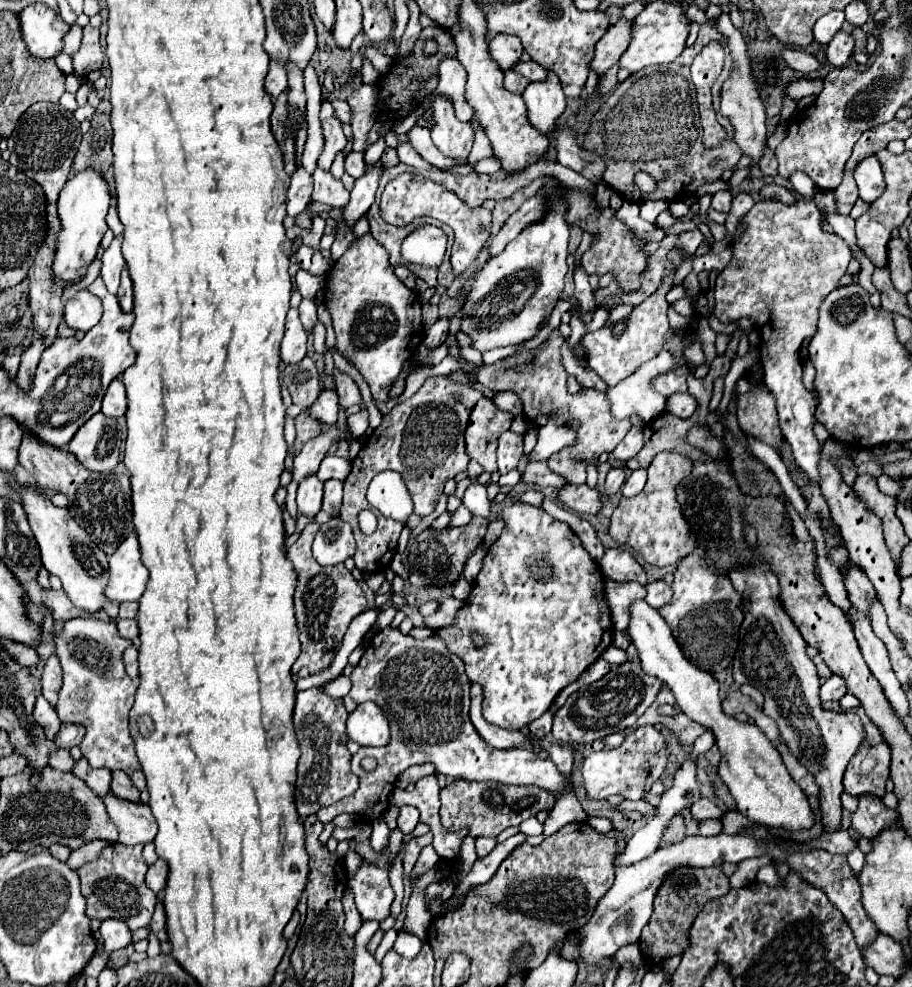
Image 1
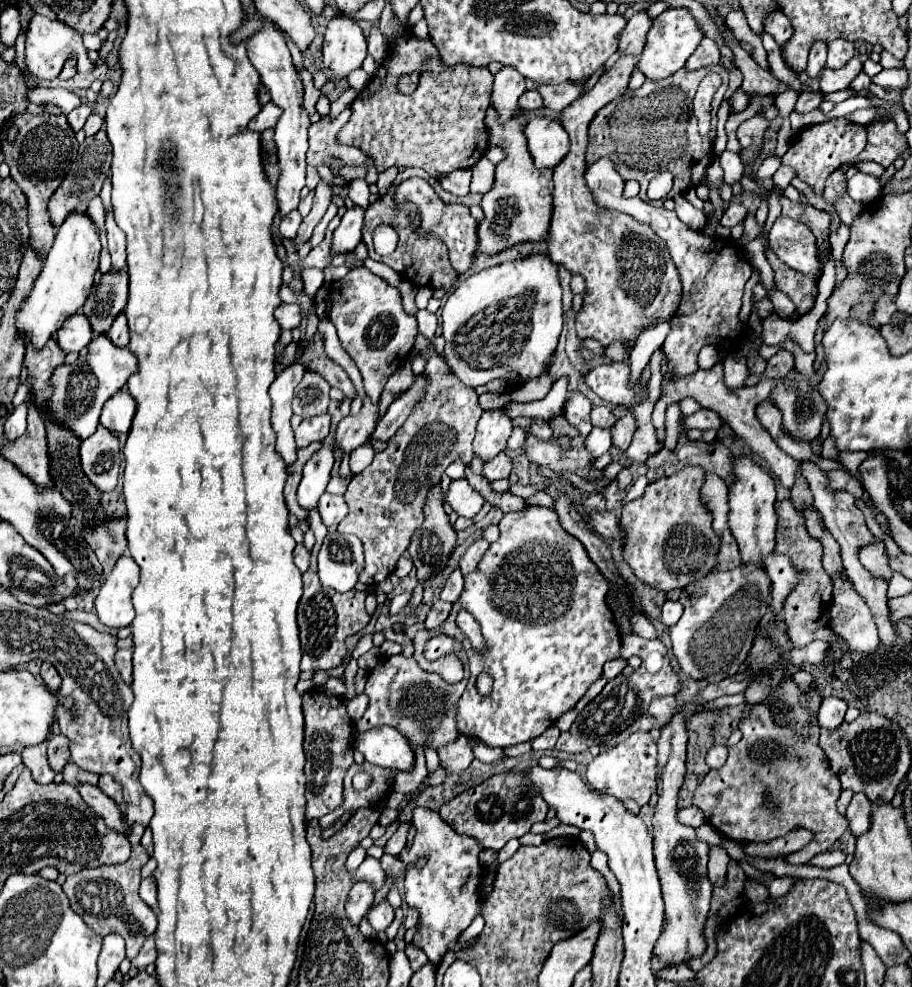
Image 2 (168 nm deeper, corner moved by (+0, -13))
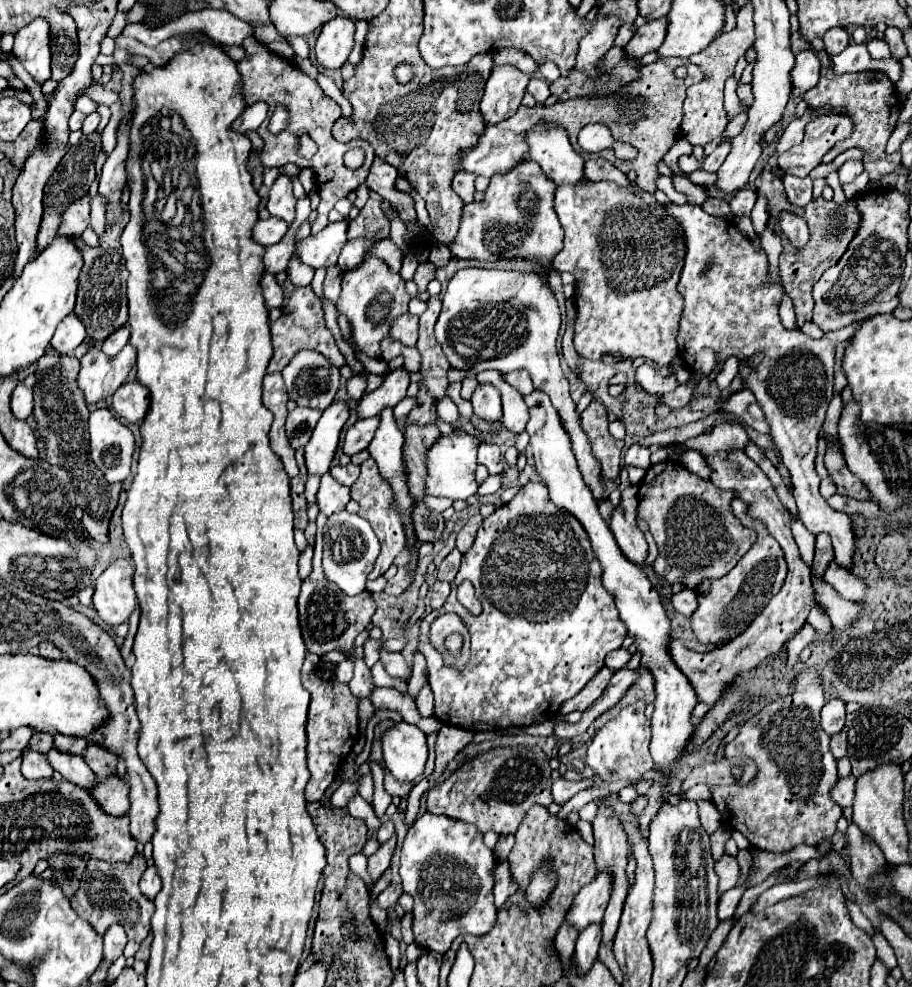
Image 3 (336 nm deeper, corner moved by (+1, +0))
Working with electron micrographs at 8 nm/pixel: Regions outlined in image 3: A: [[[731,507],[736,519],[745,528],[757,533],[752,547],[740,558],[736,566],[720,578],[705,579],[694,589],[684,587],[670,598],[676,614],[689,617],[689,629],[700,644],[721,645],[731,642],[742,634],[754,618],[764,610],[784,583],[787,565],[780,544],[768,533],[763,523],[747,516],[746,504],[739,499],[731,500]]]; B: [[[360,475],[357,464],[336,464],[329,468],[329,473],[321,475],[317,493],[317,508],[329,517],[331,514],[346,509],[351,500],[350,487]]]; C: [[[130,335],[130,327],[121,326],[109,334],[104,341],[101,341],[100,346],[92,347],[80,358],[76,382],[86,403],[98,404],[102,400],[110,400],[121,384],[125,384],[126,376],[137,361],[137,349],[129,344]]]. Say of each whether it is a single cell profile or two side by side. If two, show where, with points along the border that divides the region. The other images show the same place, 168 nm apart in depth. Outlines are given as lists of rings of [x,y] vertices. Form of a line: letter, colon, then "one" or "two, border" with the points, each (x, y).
A: two, border (694, 589), (697, 605), (689, 617)
B: two, border (329, 472), (336, 480), (349, 487)
C: two, border (128, 343), (118, 353), (113, 355), (107, 355), (100, 346)

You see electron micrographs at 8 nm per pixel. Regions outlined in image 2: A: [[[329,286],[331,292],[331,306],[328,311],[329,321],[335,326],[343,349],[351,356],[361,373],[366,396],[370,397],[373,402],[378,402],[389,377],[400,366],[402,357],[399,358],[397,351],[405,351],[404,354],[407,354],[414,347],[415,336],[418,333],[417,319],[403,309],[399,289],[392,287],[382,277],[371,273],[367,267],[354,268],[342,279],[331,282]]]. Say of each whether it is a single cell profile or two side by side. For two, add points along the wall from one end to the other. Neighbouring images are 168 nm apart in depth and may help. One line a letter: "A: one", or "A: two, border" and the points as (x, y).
A: one

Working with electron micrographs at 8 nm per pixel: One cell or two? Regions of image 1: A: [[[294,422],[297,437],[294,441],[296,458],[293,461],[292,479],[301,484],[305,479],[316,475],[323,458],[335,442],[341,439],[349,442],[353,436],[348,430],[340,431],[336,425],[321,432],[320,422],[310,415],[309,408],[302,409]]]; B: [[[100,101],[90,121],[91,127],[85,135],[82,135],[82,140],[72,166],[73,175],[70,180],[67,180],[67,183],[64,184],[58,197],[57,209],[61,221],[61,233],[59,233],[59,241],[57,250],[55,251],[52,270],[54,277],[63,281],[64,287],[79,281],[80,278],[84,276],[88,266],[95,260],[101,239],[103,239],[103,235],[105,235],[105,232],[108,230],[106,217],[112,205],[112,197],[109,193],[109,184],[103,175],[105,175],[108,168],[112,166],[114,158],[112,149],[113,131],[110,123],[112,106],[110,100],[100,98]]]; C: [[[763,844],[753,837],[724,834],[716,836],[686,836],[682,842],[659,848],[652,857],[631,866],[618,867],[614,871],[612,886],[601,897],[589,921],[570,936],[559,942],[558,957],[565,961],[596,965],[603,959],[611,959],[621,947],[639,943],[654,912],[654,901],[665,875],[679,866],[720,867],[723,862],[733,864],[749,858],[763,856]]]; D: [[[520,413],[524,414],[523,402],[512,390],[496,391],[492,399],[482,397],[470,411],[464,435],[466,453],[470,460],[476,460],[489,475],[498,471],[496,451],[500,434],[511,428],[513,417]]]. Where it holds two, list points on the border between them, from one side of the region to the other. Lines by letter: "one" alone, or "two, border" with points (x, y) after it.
A: two, border (320, 431), (307, 441), (295, 453)
B: two, border (73, 173), (91, 166), (102, 175)
C: one
D: two, border (492, 399), (492, 402), (499, 409), (509, 411), (514, 415)

